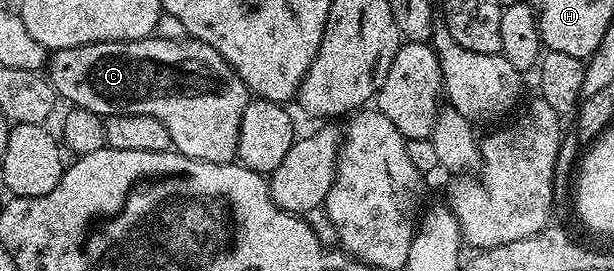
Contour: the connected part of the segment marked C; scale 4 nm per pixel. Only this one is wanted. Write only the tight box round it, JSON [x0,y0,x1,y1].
[47,37,251,163]

